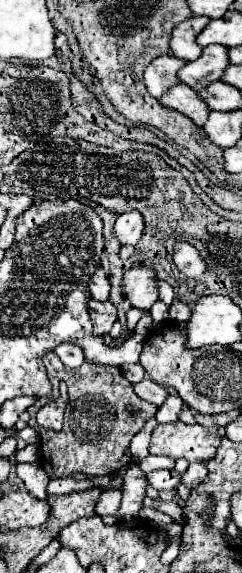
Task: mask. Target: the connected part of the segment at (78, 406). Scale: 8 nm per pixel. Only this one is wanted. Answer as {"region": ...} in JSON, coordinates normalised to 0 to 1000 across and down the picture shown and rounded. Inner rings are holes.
{"region":[[[190,616],[182,620],[182,637],[198,644],[198,661],[215,672],[240,672],[248,665],[264,665],[281,672],[281,686],[289,686],[289,700],[273,710],[273,731],[264,731],[264,749],[248,752],[207,752],[182,745],[149,745],[157,759],[165,759],[165,812],[190,822],[190,829],[207,836],[240,836],[240,832],[273,832],[298,825],[347,825],[372,832],[430,832],[430,829],[479,829],[504,815],[537,812],[554,801],[537,794],[537,770],[545,763],[595,745],[595,738],[612,731],[628,731],[653,717],[653,710],[636,710],[628,703],[603,703],[587,696],[570,696],[570,689],[554,689],[545,668],[504,654],[496,640],[446,640],[446,637],[397,637],[397,634],[339,634],[331,644],[289,644],[264,640],[256,630],[231,623],[231,616]],[[545,703],[579,714],[579,721],[562,728],[529,724],[521,707]]]}

